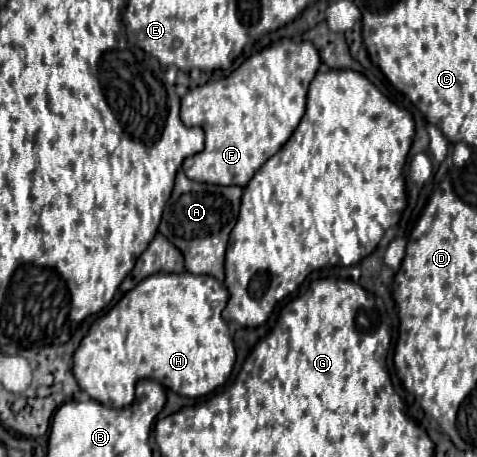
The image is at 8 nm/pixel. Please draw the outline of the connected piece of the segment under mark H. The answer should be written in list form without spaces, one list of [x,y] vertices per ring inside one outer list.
[[[181,272],[181,274],[155,274],[145,278],[131,292],[127,292],[109,314],[101,316],[91,326],[89,334],[77,348],[73,356],[73,374],[81,390],[85,390],[93,400],[109,408],[127,408],[135,400],[137,382],[145,378],[157,380],[165,388],[185,398],[201,398],[211,394],[215,388],[221,388],[229,380],[231,370],[235,366],[235,346],[229,328],[221,316],[227,302],[229,302],[227,288],[211,276],[195,276],[191,272]]]

